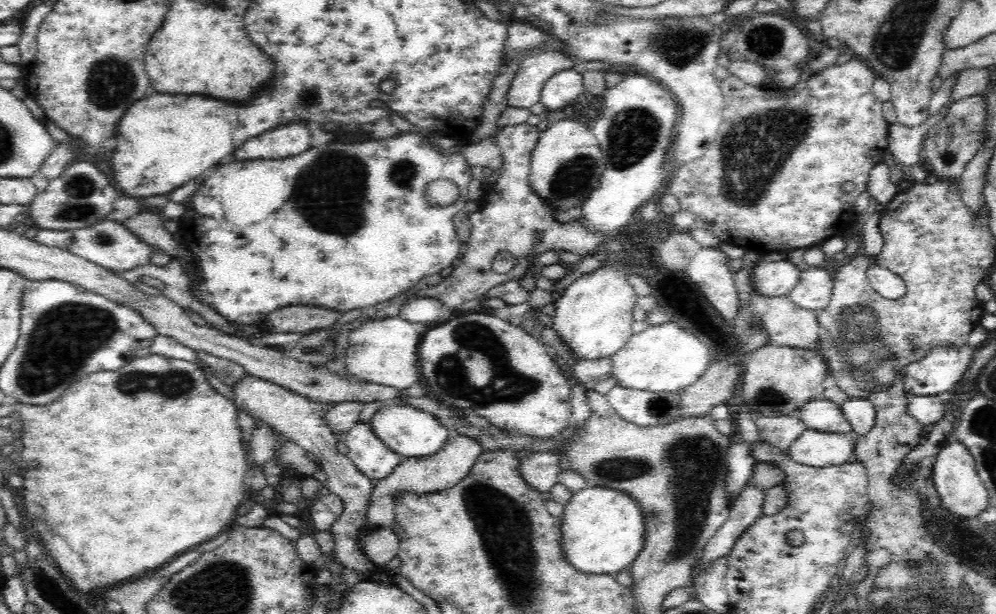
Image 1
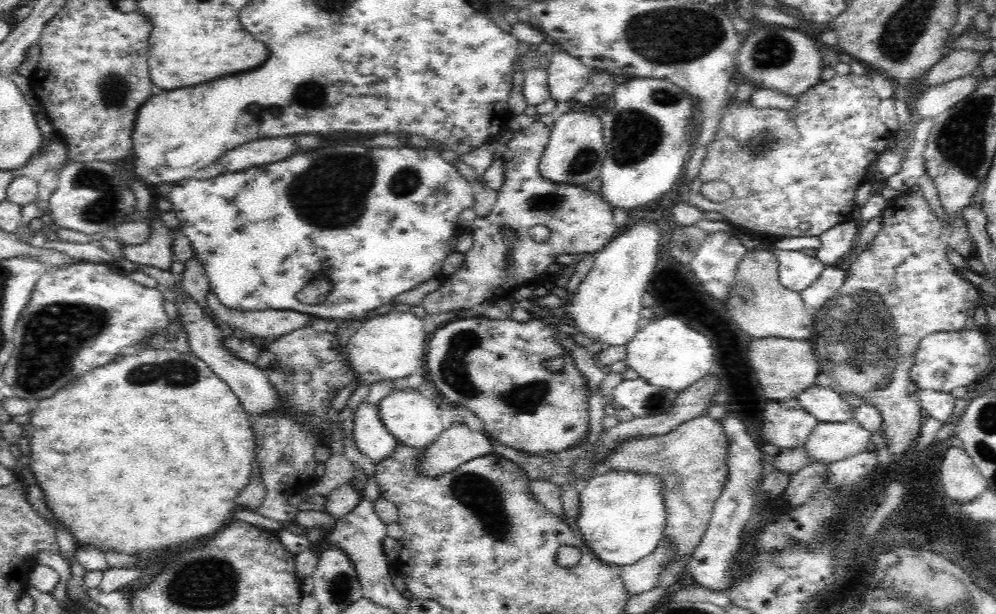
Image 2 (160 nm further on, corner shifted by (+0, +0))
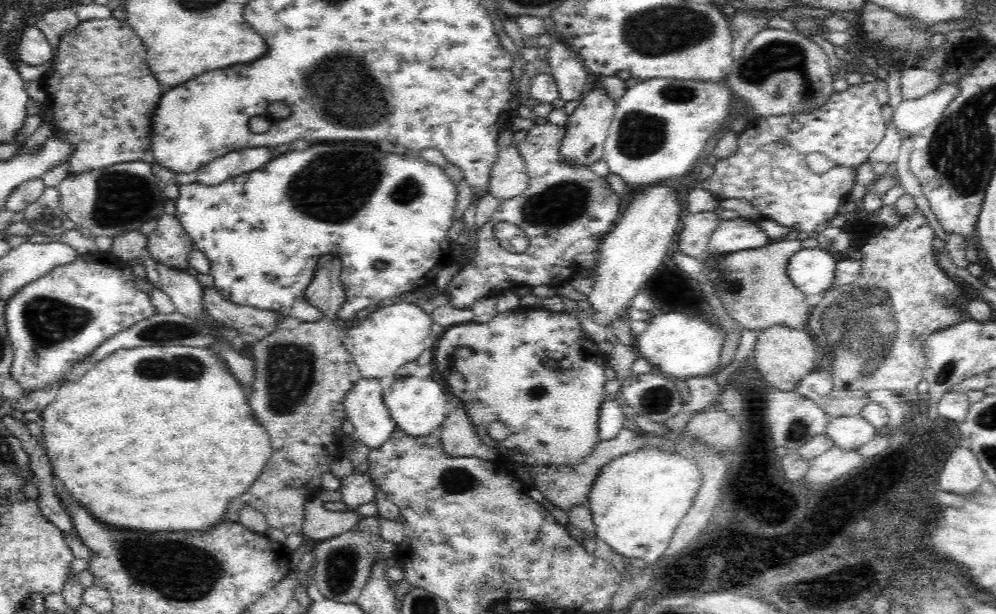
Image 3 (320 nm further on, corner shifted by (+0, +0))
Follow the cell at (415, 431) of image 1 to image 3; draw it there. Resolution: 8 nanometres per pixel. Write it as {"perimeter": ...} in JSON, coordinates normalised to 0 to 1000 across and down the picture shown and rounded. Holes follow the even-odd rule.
{"perimeter":[[[433,611],[398,614],[394,627],[385,637],[384,645],[399,697],[410,710],[427,712],[440,705],[441,694],[453,664],[448,632]]]}

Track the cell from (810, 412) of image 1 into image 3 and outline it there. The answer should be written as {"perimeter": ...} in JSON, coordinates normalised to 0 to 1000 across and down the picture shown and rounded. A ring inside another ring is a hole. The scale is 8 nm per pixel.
{"perimeter":[[[820,598],[805,616],[799,638],[819,655],[833,681],[863,674],[872,656],[870,637],[842,637],[833,616],[833,604]]]}

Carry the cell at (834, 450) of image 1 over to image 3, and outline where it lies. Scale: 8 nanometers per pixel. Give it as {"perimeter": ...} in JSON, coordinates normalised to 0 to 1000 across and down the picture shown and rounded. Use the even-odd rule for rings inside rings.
{"perimeter":[[[860,674],[834,679],[827,705],[829,705],[829,712],[834,713],[836,725],[847,733],[855,733],[873,721],[883,702],[869,681]]]}

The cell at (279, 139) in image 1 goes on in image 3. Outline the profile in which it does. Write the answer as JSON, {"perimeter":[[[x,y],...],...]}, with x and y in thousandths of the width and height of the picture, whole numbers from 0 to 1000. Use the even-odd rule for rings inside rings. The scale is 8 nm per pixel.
{"perimeter":[[[247,241],[221,254],[198,277],[197,295],[207,303],[218,303],[231,290],[259,277],[273,261],[271,241]]]}

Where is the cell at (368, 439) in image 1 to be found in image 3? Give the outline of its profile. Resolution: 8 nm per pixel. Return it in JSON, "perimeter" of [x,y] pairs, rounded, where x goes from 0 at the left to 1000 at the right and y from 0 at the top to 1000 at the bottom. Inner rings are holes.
{"perimeter":[[[362,612],[344,651],[348,684],[356,697],[354,713],[369,725],[371,731],[391,718],[399,697],[384,642],[380,617]]]}

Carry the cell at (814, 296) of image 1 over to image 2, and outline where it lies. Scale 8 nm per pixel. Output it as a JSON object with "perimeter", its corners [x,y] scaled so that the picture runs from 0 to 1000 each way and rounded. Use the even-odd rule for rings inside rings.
{"perimeter":[[[830,432],[821,450],[821,456],[803,477],[808,498],[814,508],[825,500],[841,476],[847,456],[849,456],[849,435]]]}

